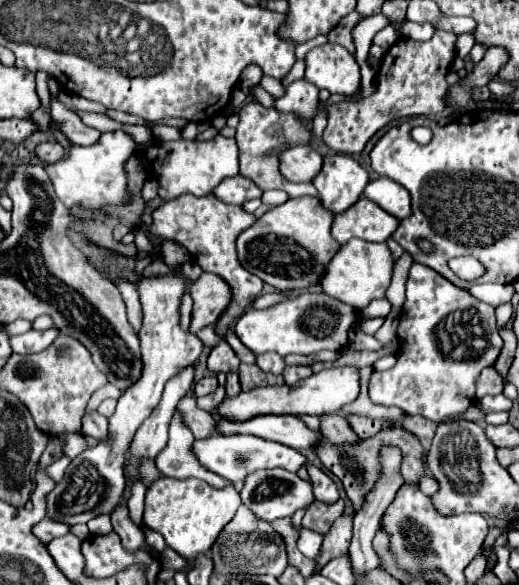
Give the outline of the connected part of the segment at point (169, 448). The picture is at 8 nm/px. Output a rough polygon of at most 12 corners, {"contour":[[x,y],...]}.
{"contour":[[177,412],[157,468],[169,478],[199,478],[213,488],[233,482],[207,470]]}

